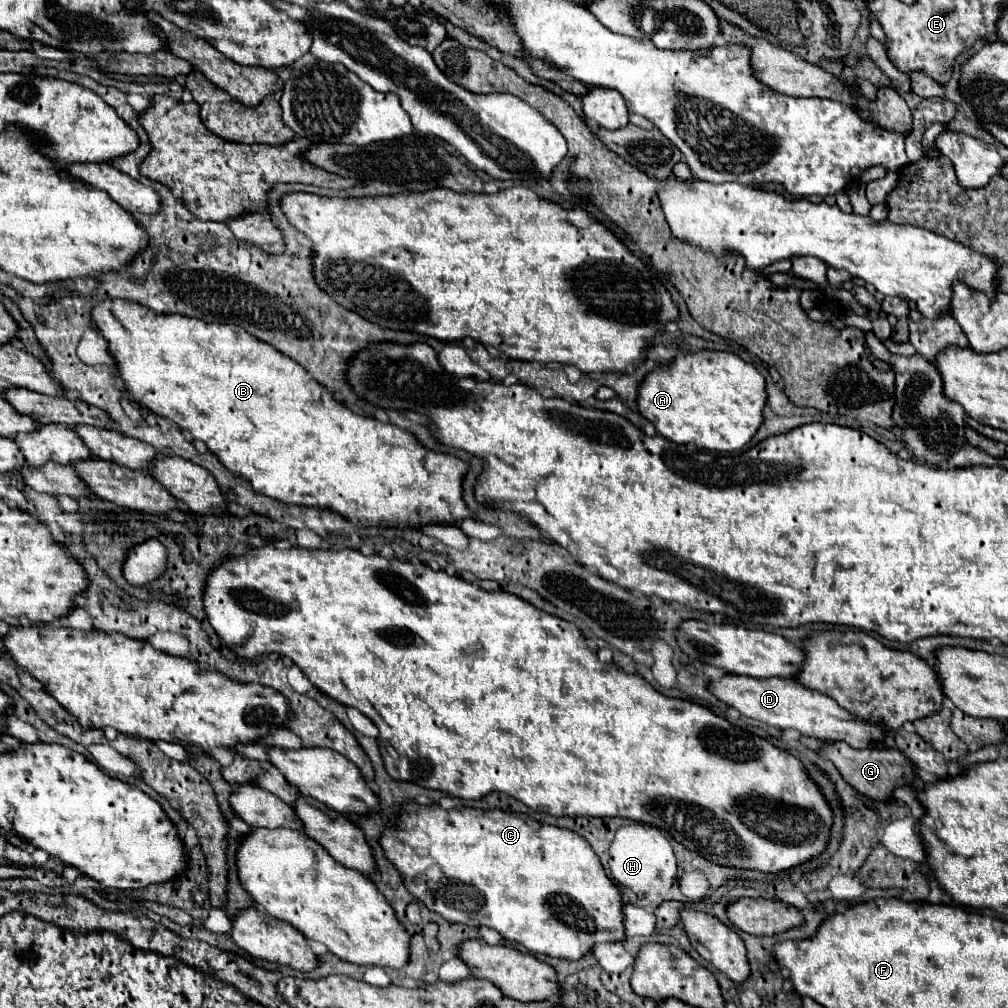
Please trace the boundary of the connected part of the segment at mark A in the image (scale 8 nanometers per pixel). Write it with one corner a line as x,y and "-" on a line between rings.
677,351
675,359
667,365
657,365
645,379
639,383
639,413
651,421
659,435
677,443
677,445
695,445
709,451
737,451
745,447
763,421
765,407
765,379
759,371
745,363
735,353
727,351
697,351
697,353
681,353

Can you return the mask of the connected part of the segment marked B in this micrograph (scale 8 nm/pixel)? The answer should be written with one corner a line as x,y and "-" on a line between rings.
105,299
105,301
97,303
97,307
93,307
93,311
89,315
91,315
91,323
93,323
95,331
101,337
105,337
105,341
109,345
109,353
111,353
113,365
117,367
117,375
121,375
125,393
129,393
135,403
153,411
157,417
173,421
181,431
187,431
191,435
191,439
203,441
207,445
207,449
213,455
217,455
217,459
221,459
221,463
231,473
241,475
243,479
249,479
251,487
257,493
263,493
267,497
273,497
273,499
289,503
289,505
329,509
329,511
335,511
341,515
347,515
349,521
353,521
357,525
365,525
365,527
367,525
407,527
407,525
419,525
419,523
455,525
457,521
461,521
469,515
469,511
461,499
461,477
467,471
467,465
463,461
459,461
457,457
447,455
447,453
437,453
437,451
425,449
409,431
403,431
391,423
381,423
377,419
363,417
363,415
357,415
357,413
345,409
339,401
333,399
333,395
325,387
315,383
311,379
311,375
305,369
301,369
293,359
285,357
283,353
279,353
277,349
259,341
257,337
249,335
241,327
205,323
205,321
181,317
181,315
159,315
147,307
141,307
141,303
133,303
127,299

